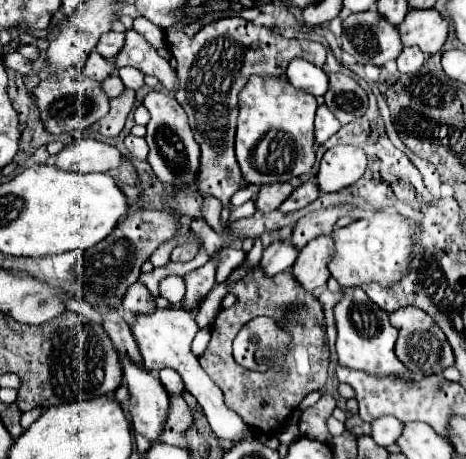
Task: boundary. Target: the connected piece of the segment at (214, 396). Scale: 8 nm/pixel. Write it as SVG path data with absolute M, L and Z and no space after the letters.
M156 309L156 313L152 313L152 315L134 317L134 323L132 323L132 333L134 333L138 349L144 357L144 365L148 369L156 369L156 371L164 369L164 367L170 367L170 369L178 371L182 375L184 383L186 383L186 391L192 393L196 397L196 401L200 403L200 407L204 409L212 431L218 437L236 443L240 439L250 437L248 427L244 425L244 421L240 421L240 417L236 417L236 413L232 413L232 409L228 409L224 405L224 395L222 395L220 387L214 385L214 381L200 367L198 359L192 355L190 345L192 345L192 339L198 333L198 329L200 327L196 325L194 315L188 313L186 309L170 309L170 311Z

